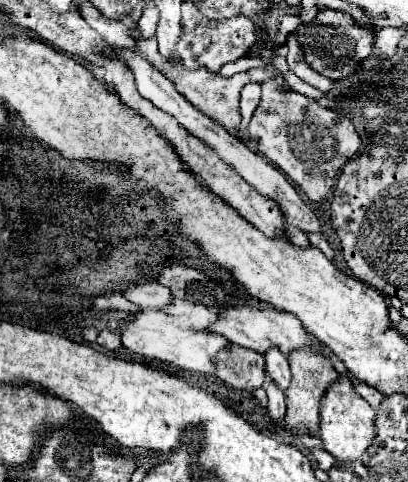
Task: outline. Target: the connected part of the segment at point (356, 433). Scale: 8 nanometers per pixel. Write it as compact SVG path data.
M339 377L323 397L321 403L321 443L339 461L355 461L363 457L363 451L375 439L375 411L371 405L353 389L349 377Z

